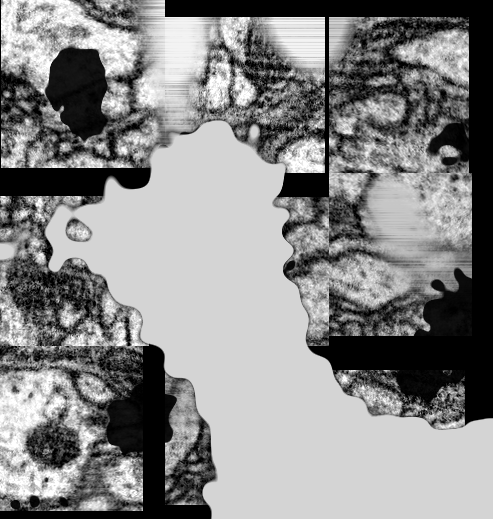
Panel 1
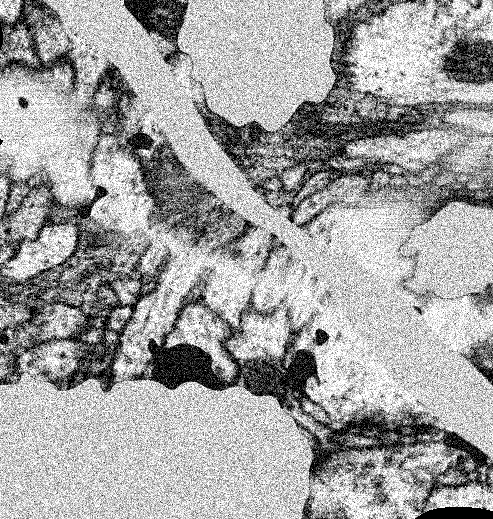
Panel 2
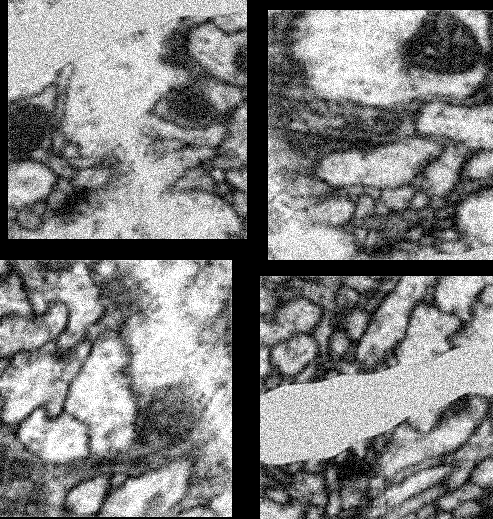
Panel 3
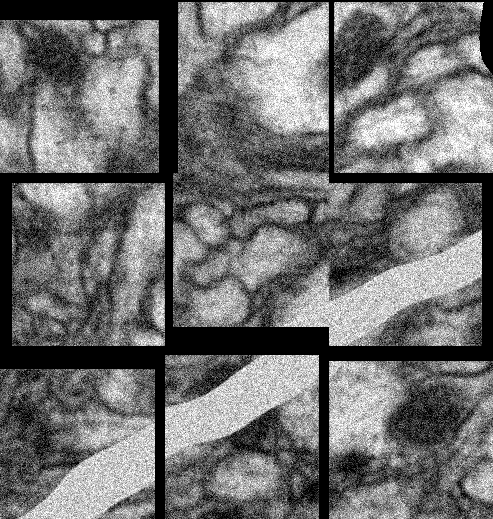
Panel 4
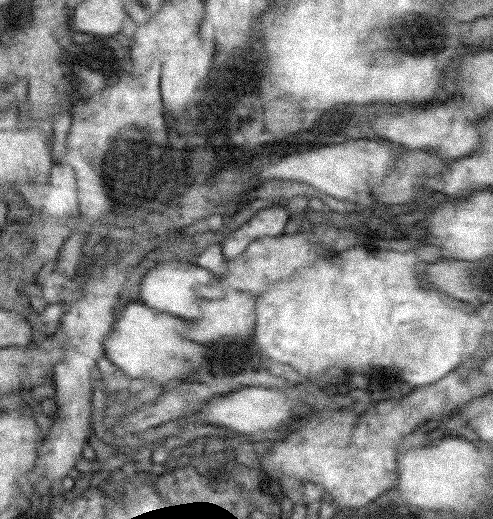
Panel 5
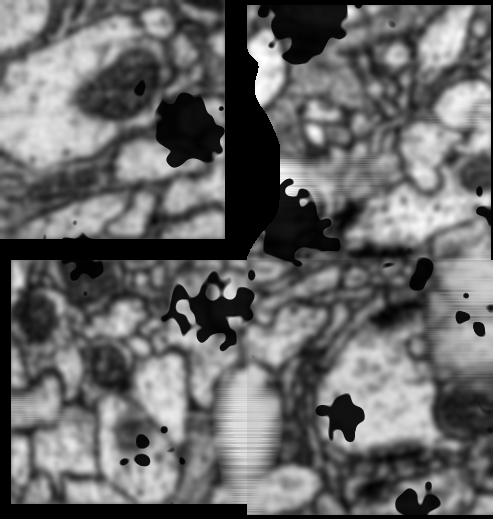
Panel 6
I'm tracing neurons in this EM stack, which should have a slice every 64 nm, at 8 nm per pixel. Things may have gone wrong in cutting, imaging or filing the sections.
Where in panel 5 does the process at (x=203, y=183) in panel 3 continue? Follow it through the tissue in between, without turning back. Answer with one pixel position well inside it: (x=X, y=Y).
(x=417, y=439)

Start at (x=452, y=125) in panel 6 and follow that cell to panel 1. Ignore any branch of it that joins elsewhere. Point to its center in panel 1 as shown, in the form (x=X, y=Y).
(x=301, y=165)

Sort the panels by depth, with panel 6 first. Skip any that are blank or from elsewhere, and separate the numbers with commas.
6, 4, 3, 2, 5, 1

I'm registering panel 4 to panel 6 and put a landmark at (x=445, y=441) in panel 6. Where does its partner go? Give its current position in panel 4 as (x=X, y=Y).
(x=388, y=456)

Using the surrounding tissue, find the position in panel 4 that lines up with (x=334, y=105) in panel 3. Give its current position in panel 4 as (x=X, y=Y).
(x=288, y=134)

